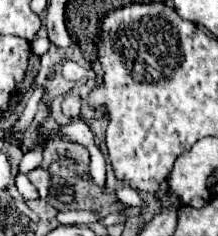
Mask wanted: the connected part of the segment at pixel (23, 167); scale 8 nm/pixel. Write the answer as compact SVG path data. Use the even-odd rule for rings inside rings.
M43 125L37 127L37 141L35 147L31 151L25 151L21 163L19 163L19 171L29 173L29 169L35 169L37 165L41 165L41 157L43 157L43 149L45 149L45 139L47 139L47 131Z

